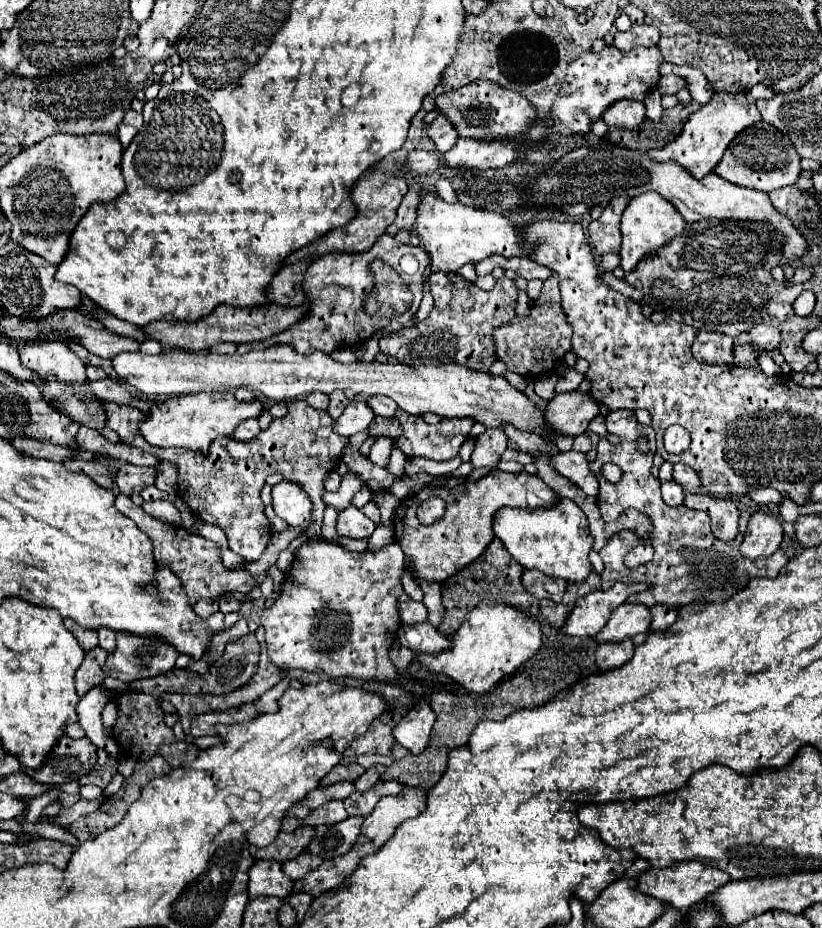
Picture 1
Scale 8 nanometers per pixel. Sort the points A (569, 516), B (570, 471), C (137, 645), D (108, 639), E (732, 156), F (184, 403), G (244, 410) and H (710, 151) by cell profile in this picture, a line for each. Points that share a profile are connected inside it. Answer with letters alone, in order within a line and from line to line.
A
B
C
D
E
F G
H

